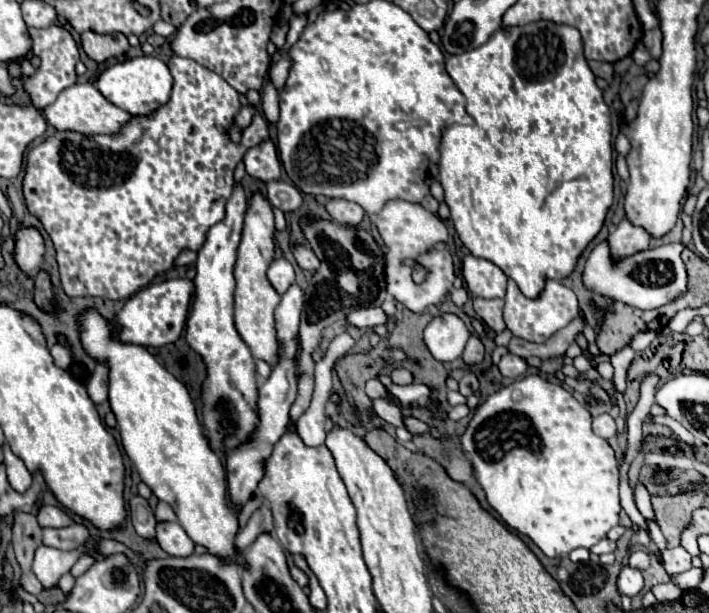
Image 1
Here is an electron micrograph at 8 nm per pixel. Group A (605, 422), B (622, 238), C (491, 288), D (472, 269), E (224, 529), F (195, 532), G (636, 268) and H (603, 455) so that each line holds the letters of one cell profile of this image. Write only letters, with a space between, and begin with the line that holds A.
A
B
C D
E F
G
H

